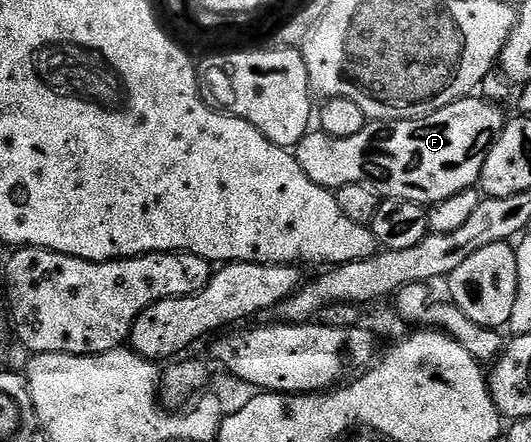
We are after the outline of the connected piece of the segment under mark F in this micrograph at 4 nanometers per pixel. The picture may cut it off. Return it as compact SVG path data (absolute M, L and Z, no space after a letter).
M468 96L423 118L403 118L399 122L368 121L361 132L357 132L357 136L334 138L322 132L309 132L294 147L293 153L305 176L326 190L334 192L345 184L361 184L384 199L409 200L418 206L430 208L436 202L449 200L449 196L457 196L457 192L479 186L487 150L505 125L505 117L499 110L502 109L496 103L482 96Z

